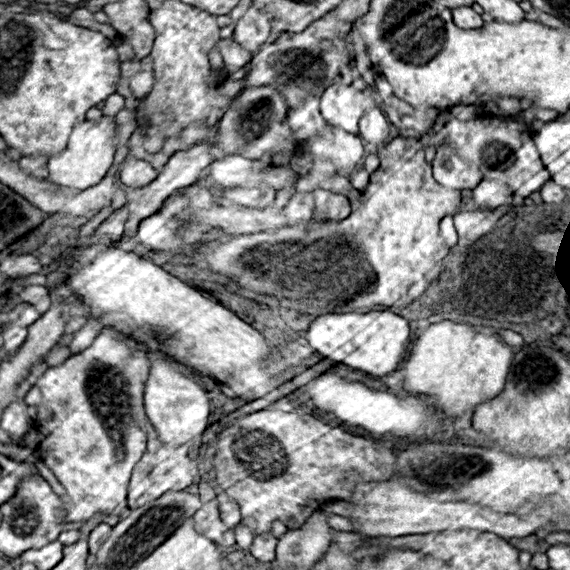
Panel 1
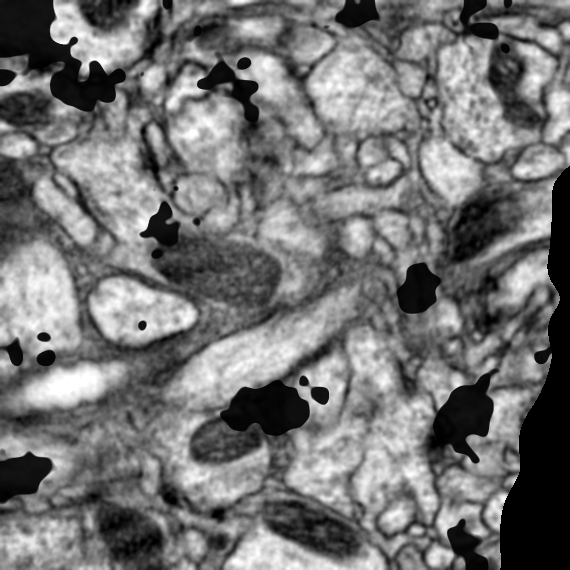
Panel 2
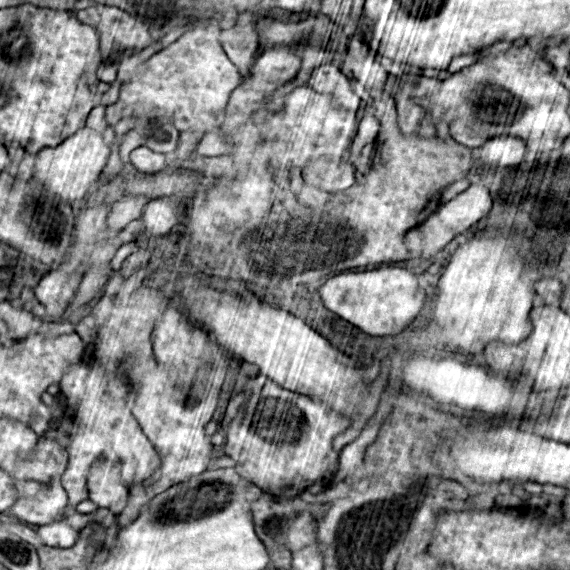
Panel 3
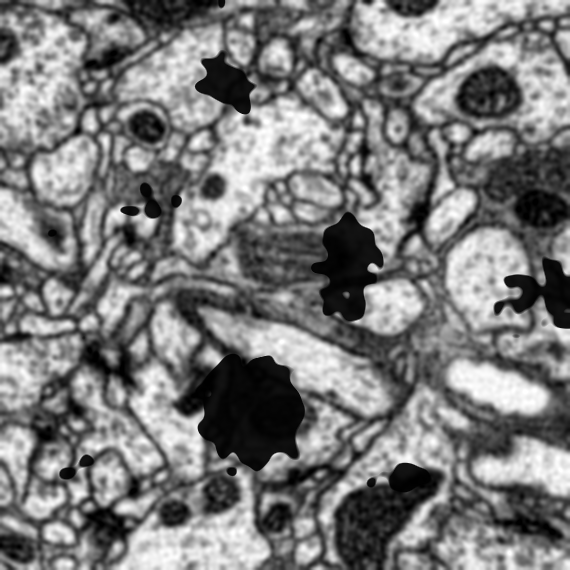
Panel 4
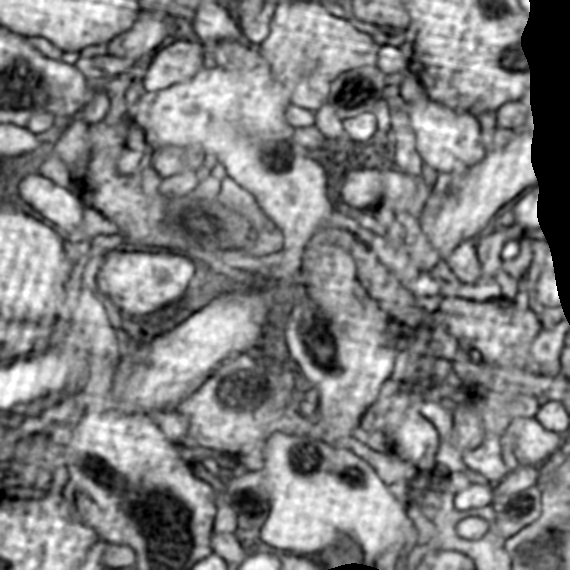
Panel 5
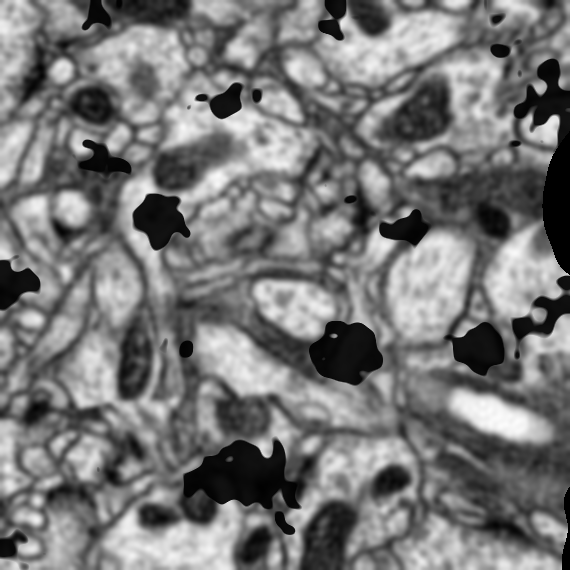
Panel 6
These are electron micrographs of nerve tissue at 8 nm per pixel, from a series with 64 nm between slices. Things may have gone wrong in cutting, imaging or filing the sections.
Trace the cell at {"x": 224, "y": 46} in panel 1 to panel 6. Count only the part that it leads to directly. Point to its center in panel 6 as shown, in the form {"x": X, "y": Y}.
{"x": 200, "y": 57}

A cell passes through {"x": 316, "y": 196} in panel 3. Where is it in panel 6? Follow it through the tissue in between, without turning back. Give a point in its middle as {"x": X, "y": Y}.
{"x": 277, "y": 213}

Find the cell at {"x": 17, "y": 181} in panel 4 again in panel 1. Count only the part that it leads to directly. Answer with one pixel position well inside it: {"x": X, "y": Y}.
{"x": 38, "y": 165}

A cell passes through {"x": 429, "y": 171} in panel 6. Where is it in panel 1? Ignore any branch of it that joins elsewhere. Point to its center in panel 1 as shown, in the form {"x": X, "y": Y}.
{"x": 489, "y": 194}

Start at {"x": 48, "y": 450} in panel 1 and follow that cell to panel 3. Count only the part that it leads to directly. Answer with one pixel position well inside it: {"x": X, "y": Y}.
{"x": 107, "y": 428}

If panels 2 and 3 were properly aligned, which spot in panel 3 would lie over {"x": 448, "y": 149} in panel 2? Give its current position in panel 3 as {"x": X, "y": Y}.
{"x": 80, "y": 136}

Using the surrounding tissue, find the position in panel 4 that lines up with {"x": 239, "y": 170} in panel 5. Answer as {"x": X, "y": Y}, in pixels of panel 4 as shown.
{"x": 251, "y": 199}

